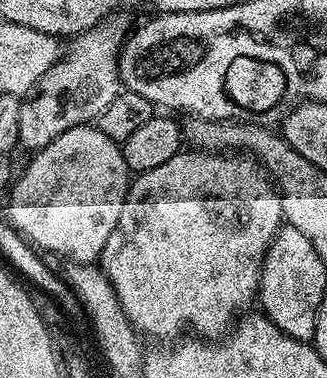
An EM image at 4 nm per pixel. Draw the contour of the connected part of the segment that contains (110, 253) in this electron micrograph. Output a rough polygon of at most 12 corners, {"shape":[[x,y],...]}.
{"shape":[[249,156],[137,174],[100,256],[139,334],[222,339],[281,196]]}

